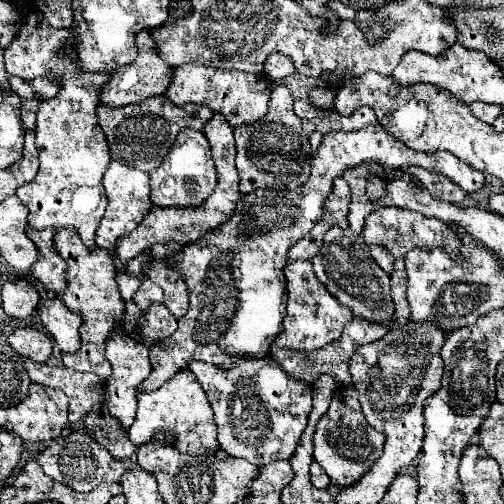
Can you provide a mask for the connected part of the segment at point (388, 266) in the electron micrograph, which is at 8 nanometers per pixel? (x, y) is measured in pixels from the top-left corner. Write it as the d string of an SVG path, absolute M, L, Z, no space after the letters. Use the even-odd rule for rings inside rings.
M371 245L371 257L375 259L375 263L385 271L385 273L391 273L393 271L393 257L387 249L383 249L381 245Z

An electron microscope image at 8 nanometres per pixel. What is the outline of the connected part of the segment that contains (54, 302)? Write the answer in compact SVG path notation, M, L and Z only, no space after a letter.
M49 297L47 305L39 305L37 309L39 319L43 321L43 325L47 327L49 335L57 341L57 345L61 347L63 353L75 353L79 349L79 325L81 325L81 317L75 315L73 311L69 311L63 301L59 301L57 297Z

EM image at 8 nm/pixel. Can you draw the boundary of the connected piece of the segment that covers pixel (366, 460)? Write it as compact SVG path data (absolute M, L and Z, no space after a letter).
M341 385L333 395L327 413L319 419L315 427L313 459L321 465L321 469L329 475L329 479L335 485L349 487L381 457L383 441L385 435L375 431L371 425L367 425L355 393L355 385Z

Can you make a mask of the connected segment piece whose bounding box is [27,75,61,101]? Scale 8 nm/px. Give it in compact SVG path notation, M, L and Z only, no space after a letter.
M43 75L43 77L35 77L35 79L27 81L27 83L29 83L29 85L33 87L33 91L39 95L39 101L45 101L45 99L55 97L55 95L59 93L59 89L61 89L59 81L51 81L47 75Z

